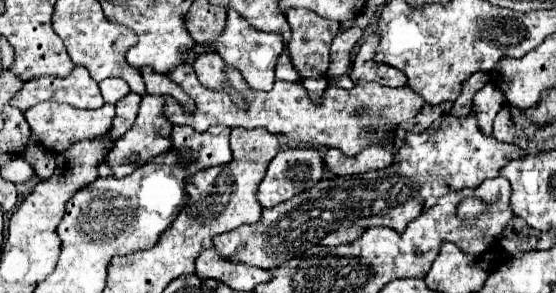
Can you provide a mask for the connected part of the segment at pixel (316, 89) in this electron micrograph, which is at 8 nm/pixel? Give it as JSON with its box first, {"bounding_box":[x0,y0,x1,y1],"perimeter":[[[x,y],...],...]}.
{"bounding_box":[302,77,328,105],"perimeter":[[[326,77],[306,79],[306,81],[302,81],[302,85],[308,89],[310,99],[314,101],[314,105],[320,105],[320,103],[322,103],[322,97],[324,97],[324,91],[326,91],[326,87],[328,87],[328,79],[326,79]]]}

